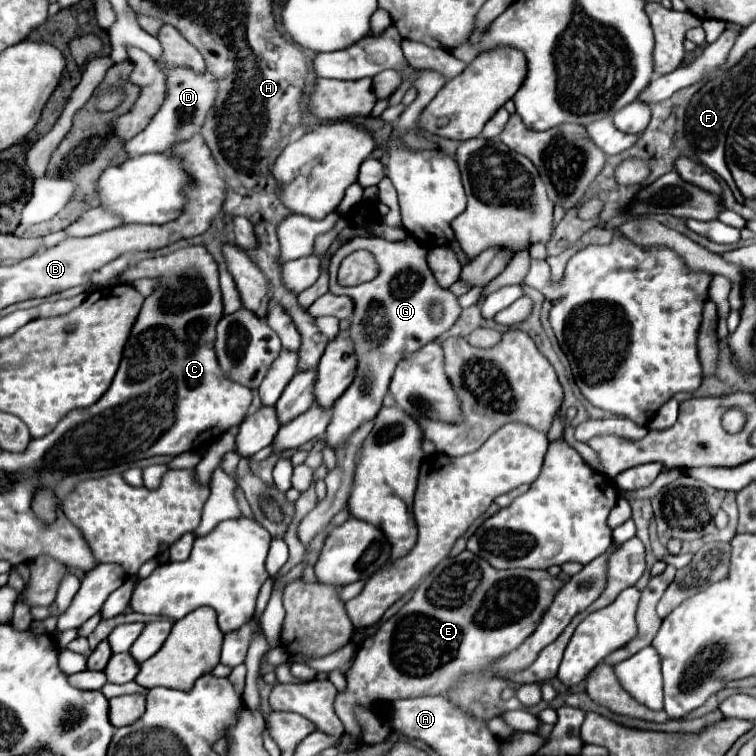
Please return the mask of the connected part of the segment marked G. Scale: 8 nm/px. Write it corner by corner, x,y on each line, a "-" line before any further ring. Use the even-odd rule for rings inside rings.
351,238
331,258
329,290
333,294
345,294
345,296
353,298
353,302
355,302
349,336
355,342
355,356
359,360
357,376
355,376
353,384
333,404
333,420
325,432
327,444
333,450
341,448
361,424
365,424
377,416
377,412
383,406
383,398
389,390
389,382
391,382
395,364
401,358
407,358
409,354
417,352
427,342
439,338
445,330
449,330
455,324
455,320
461,314
457,296
451,290
445,290
435,282
425,256
427,256
427,248
421,246
415,238
401,240
401,242
389,242
383,238
-
361,248
375,254
375,258
381,266
379,276
375,280
359,284
359,286
351,286
351,288
341,286
337,282
337,270
339,270
341,260
347,254
361,250
-
433,304
443,306
443,316
439,320
433,320
429,314
429,308

